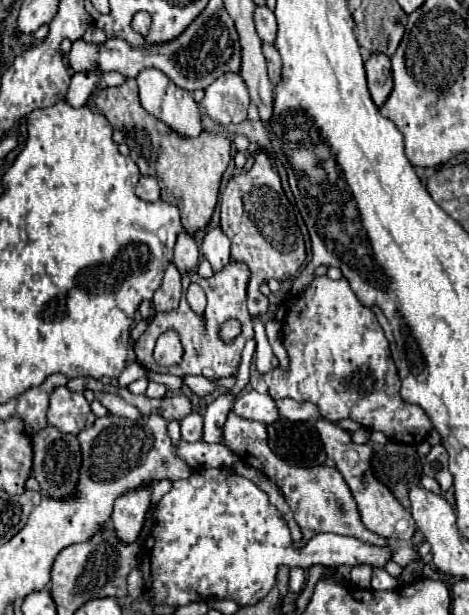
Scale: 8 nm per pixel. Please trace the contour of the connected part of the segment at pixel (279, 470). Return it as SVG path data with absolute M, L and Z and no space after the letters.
M230 410L228 420L224 424L224 444L242 458L244 464L260 470L264 476L268 476L282 492L282 496L286 498L296 524L302 530L302 540L296 542L298 548L302 548L310 538L314 538L316 534L324 534L324 532L332 532L332 534L342 534L342 536L354 536L362 542L368 544L376 544L376 546L384 546L388 540L370 532L368 528L364 528L356 502L350 494L348 484L344 482L342 474L334 468L322 468L322 466L314 466L314 468L292 468L288 466L284 460L280 460L270 448L268 448L268 438L266 438L266 426L262 422L254 422L248 418L238 418L238 414L234 414L234 410Z

